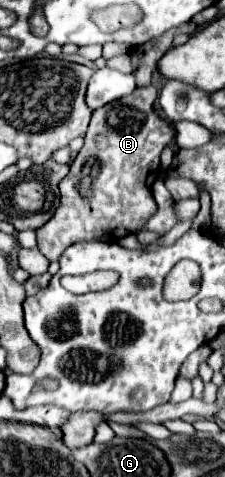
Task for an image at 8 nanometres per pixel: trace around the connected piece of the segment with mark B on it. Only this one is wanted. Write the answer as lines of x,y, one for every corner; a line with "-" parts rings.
154,86
136,88
130,96
114,100
92,114
84,146
70,164
68,176
60,184
60,206
54,216
36,230
38,248
50,262
58,260
68,246
82,240
116,242
128,234
138,234
146,226
146,220
158,210
152,198
152,182
158,178
160,152
174,140
174,130
154,112
152,104
156,96
158,92

